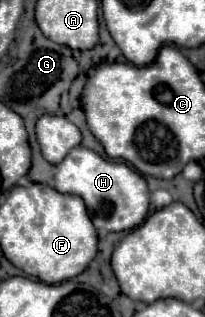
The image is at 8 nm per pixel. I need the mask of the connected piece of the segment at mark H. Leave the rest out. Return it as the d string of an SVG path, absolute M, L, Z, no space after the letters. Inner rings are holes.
M78 145L68 157L56 165L54 189L60 193L72 193L84 199L88 215L96 229L104 231L128 231L144 223L150 209L150 191L146 179L130 169L122 161L100 157L96 151Z

